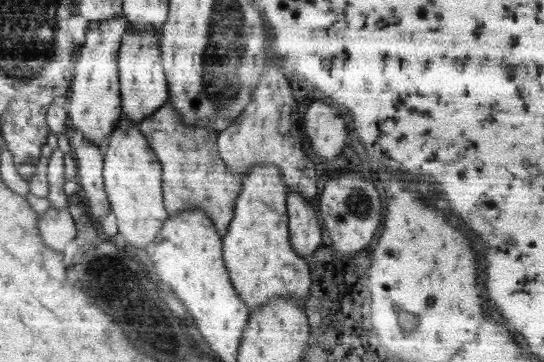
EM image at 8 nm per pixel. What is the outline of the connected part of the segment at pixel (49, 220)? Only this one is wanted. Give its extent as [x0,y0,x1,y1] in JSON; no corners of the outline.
[38,207,76,253]

